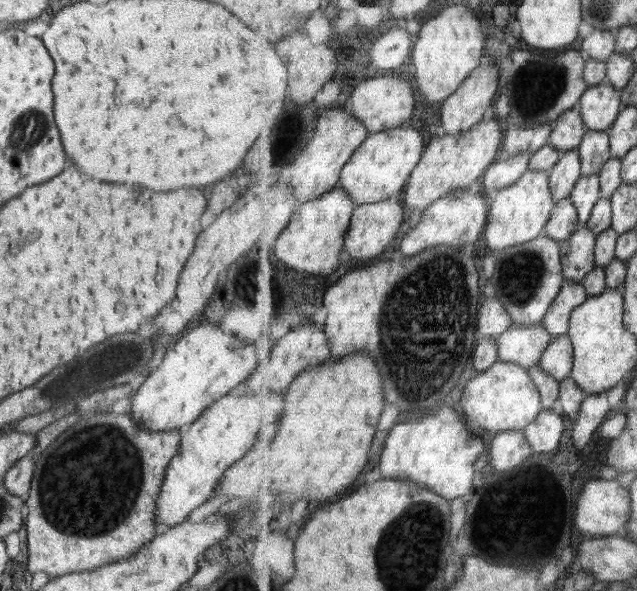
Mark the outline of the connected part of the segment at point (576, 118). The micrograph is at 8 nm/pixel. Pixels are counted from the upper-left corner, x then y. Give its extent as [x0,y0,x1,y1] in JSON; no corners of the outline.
[552,108,590,152]

